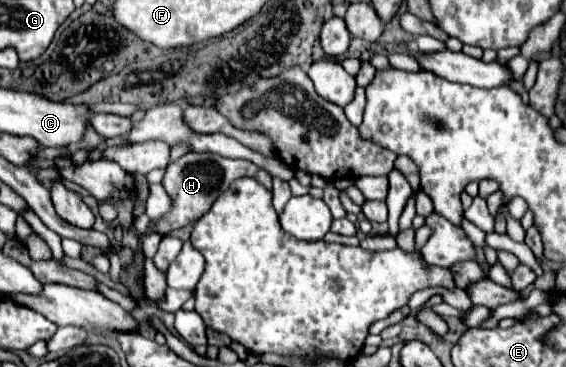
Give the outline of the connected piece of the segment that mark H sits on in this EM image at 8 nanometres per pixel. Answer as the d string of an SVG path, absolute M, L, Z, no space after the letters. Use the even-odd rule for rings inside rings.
M187 153L187 155L183 155L177 161L173 161L173 163L167 165L163 181L161 181L163 189L167 191L167 195L173 201L171 209L159 221L155 221L155 223L149 217L137 217L137 219L133 219L135 227L139 229L139 233L155 231L159 235L167 235L167 233L171 233L175 229L181 229L181 227L185 227L189 223L195 223L197 219L201 219L211 209L213 201L223 191L227 191L227 187L235 179L241 179L241 177L253 177L263 187L271 189L271 175L265 169L253 165L251 161L245 161L245 159L227 159L227 157L219 157L215 153Z

